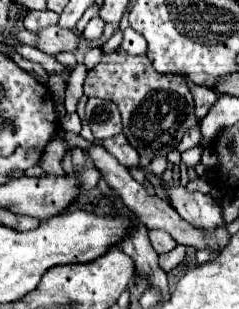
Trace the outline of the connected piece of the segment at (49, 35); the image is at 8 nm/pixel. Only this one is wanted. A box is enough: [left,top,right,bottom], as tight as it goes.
[37,26,79,56]

